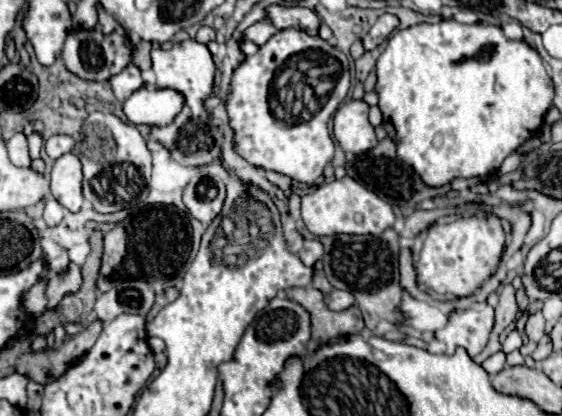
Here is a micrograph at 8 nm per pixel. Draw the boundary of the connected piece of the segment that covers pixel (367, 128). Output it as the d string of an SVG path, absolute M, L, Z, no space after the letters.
M350 99L338 107L334 115L334 137L344 151L358 155L378 143L374 127L368 121L368 109L368 103L362 99Z

